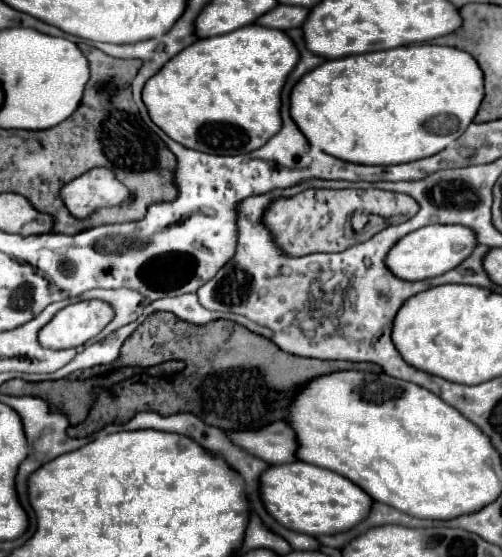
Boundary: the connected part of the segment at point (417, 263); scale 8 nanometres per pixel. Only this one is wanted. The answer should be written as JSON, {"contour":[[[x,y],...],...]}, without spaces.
{"contour":[[[433,224],[419,228],[417,232],[411,232],[409,236],[401,238],[399,244],[391,248],[387,256],[387,264],[389,270],[393,270],[393,274],[399,274],[403,280],[425,280],[457,268],[475,248],[477,248],[477,238],[473,236],[473,230],[469,230],[467,226]]]}

